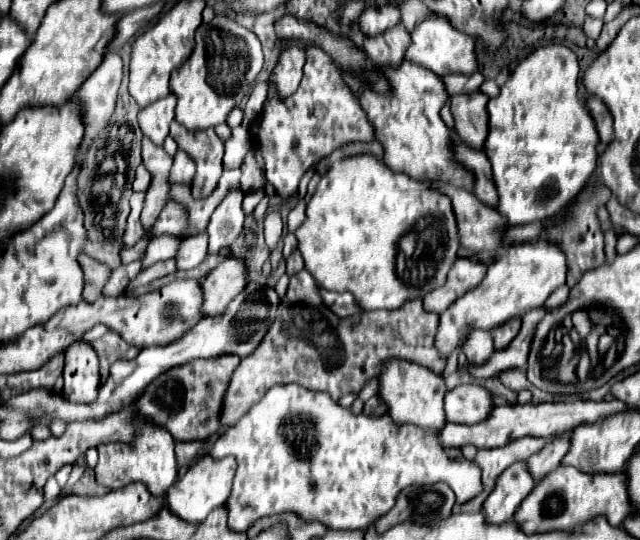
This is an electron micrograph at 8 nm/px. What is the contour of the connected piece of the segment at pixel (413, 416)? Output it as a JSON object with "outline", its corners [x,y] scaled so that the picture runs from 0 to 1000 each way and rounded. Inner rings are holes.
{"outline":[[[611,665],[602,672],[598,691],[592,694],[592,739],[598,739],[608,750],[608,769],[623,787],[652,787],[667,791],[686,802],[692,794],[695,765],[692,765],[692,735],[695,735],[695,706],[689,694],[677,691],[667,680],[648,676],[642,669],[630,665]]]}

